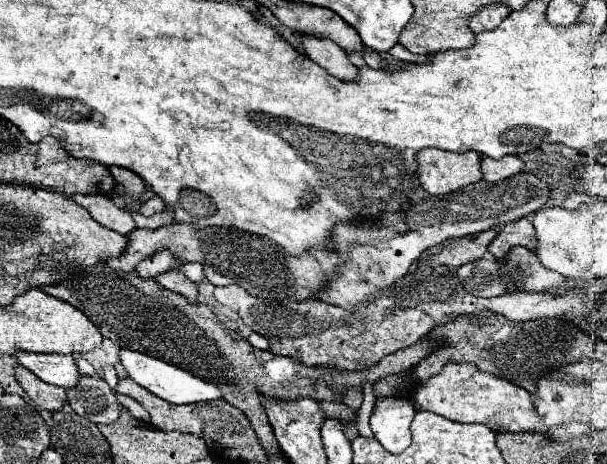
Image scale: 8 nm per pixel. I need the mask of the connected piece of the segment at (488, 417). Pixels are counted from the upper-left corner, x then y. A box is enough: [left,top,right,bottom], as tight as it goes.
[413,362,589,442]

